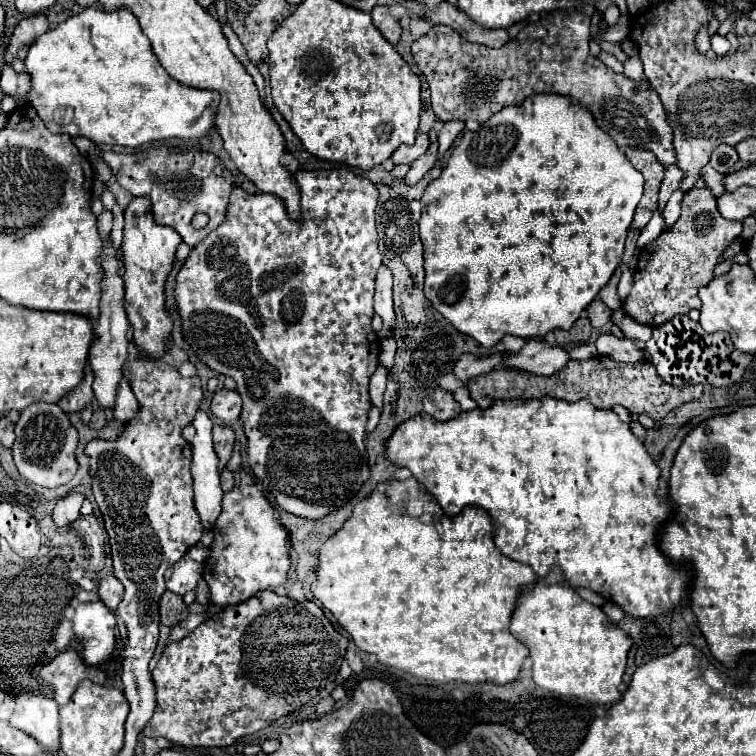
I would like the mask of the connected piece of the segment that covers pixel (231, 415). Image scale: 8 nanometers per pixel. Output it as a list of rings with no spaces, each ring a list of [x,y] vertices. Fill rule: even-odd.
[[[221,388],[219,392],[215,392],[213,400],[211,400],[211,412],[225,424],[233,424],[235,420],[239,420],[239,414],[241,414],[239,392],[227,390],[227,388]]]

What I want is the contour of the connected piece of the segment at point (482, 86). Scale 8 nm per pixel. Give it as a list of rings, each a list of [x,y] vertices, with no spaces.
[[[556,10],[545,14],[539,18],[539,28],[525,30],[527,34],[515,38],[513,42],[505,44],[503,48],[487,48],[481,44],[471,44],[465,38],[461,38],[457,32],[453,32],[449,26],[431,26],[431,30],[421,36],[419,40],[413,42],[411,54],[419,66],[419,70],[425,74],[429,90],[431,90],[431,108],[435,116],[443,122],[449,120],[475,120],[485,122],[489,120],[495,112],[503,110],[505,106],[519,106],[527,96],[533,94],[561,94],[575,98],[585,110],[591,112],[595,124],[607,132],[619,148],[625,146],[635,146],[635,148],[645,148],[651,150],[657,160],[663,166],[669,166],[675,162],[675,152],[673,152],[673,132],[671,126],[667,124],[667,116],[663,110],[663,104],[657,96],[657,92],[649,86],[647,80],[631,80],[625,74],[617,74],[607,68],[597,56],[591,56],[589,52],[589,40],[591,40],[591,17],[577,11],[567,12]]]

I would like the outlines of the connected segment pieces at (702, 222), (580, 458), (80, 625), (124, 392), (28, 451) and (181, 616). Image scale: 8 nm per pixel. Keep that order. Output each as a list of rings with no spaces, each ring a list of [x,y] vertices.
[[[691,188],[685,192],[679,220],[641,250],[633,290],[623,304],[625,314],[641,324],[659,326],[677,314],[699,308],[701,300],[697,290],[713,280],[713,270],[723,250],[739,238],[741,230],[741,222],[725,220],[719,214],[717,198],[709,188]]]
[[[545,396],[543,400],[495,400],[495,404],[491,404],[489,408],[481,410],[469,410],[469,412],[461,412],[459,416],[455,416],[453,420],[435,420],[433,416],[427,414],[419,414],[419,416],[411,416],[409,420],[401,422],[393,434],[387,438],[385,442],[385,458],[399,468],[409,468],[411,474],[421,480],[421,484],[429,490],[429,494],[439,502],[439,506],[443,508],[443,512],[447,516],[455,516],[459,514],[465,506],[479,506],[485,508],[493,520],[495,520],[495,544],[497,548],[523,564],[529,564],[533,568],[533,572],[539,578],[545,578],[553,568],[561,568],[563,578],[569,582],[569,586],[579,588],[585,586],[597,594],[601,594],[603,598],[607,598],[609,602],[615,602],[623,608],[625,614],[635,616],[635,618],[645,618],[645,616],[653,616],[653,614],[663,614],[673,610],[675,606],[681,604],[683,594],[687,594],[687,586],[691,580],[691,570],[685,566],[677,566],[671,564],[657,548],[657,530],[659,526],[671,516],[671,504],[667,498],[657,498],[657,482],[659,482],[659,468],[655,466],[655,462],[651,460],[651,456],[647,454],[643,442],[639,442],[631,430],[629,424],[621,422],[617,418],[615,412],[611,410],[601,410],[595,408],[589,400],[579,400],[575,404],[565,402],[565,400],[557,400],[551,396]]]
[[[101,600],[75,608],[73,632],[83,644],[81,654],[89,666],[99,666],[111,658],[115,650],[115,614]]]
[[[123,378],[121,380],[121,388],[117,392],[117,404],[115,404],[115,420],[121,420],[121,422],[129,422],[133,420],[133,416],[137,416],[139,412],[139,402],[135,400],[131,388],[129,388],[129,382]]]
[[[39,402],[25,408],[21,412],[19,422],[15,424],[15,434],[17,438],[11,450],[13,450],[15,466],[23,478],[45,488],[57,488],[61,484],[67,484],[73,478],[77,470],[75,448],[77,448],[79,434],[71,424],[71,420],[67,418],[67,414],[61,412],[57,404]]]
[[[167,590],[159,600],[159,614],[161,614],[161,624],[175,626],[189,616],[189,610],[181,596]]]

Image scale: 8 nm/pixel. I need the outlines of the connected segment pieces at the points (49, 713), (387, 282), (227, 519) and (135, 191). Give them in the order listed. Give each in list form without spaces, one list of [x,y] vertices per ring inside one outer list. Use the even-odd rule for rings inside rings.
[[[21,694],[15,698],[15,712],[9,718],[15,728],[37,736],[37,742],[49,750],[59,750],[59,706],[53,698]]]
[[[381,264],[377,278],[375,278],[375,312],[383,318],[383,330],[379,338],[387,336],[387,330],[395,324],[395,314],[393,314],[393,276],[391,270]]]
[[[239,486],[223,494],[223,510],[213,526],[213,544],[209,546],[209,558],[203,564],[203,580],[209,586],[209,600],[211,606],[237,606],[243,600],[263,592],[263,590],[275,590],[279,586],[285,586],[289,580],[289,544],[291,544],[291,532],[277,522],[273,506],[267,502],[261,490],[255,486]]]
[[[105,150],[103,160],[113,170],[113,176],[125,190],[129,190],[133,196],[149,196],[153,202],[151,212],[155,222],[175,228],[183,242],[191,248],[201,242],[201,238],[205,238],[211,230],[215,230],[221,220],[225,220],[225,208],[233,190],[233,174],[225,170],[219,164],[219,158],[211,152],[143,150],[135,154],[119,154],[113,150]],[[197,212],[209,216],[209,224],[201,230],[195,230],[191,226],[191,218]]]

